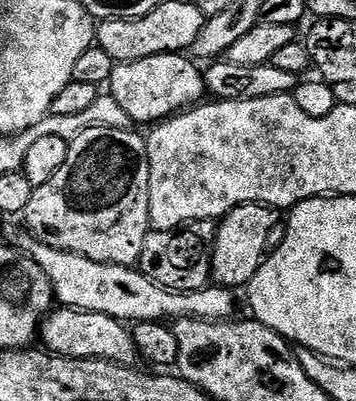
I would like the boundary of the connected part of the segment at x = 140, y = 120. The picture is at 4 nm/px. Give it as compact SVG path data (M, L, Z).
M164 53L151 55L151 59L139 59L135 63L114 64L107 93L127 111L133 123L153 127L194 108L204 98L201 96L206 96L207 90L205 74L196 60L185 53Z

